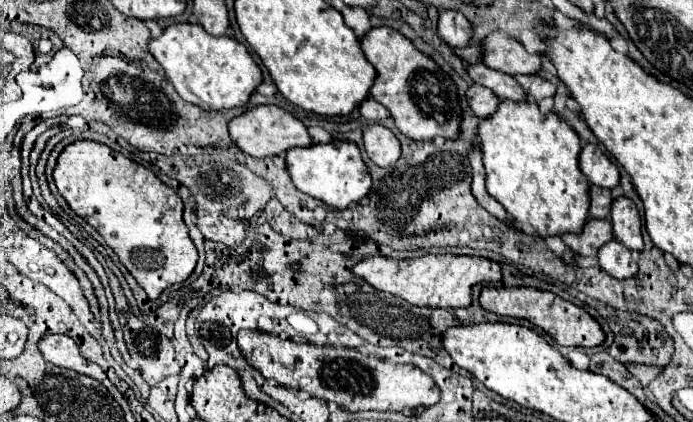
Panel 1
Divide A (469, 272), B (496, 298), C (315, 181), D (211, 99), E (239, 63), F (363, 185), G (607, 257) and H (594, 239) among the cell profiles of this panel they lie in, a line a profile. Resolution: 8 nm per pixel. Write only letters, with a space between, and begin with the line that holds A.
A
B
C F
D E
G
H

